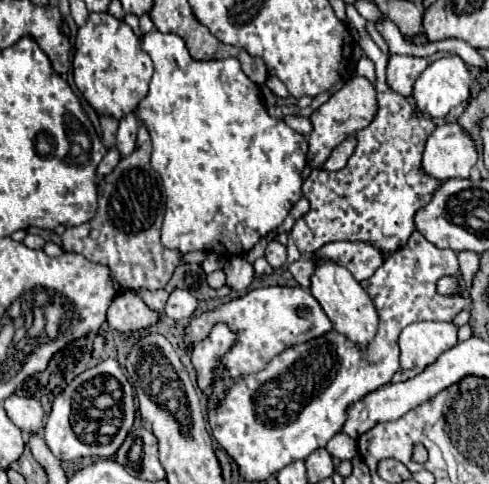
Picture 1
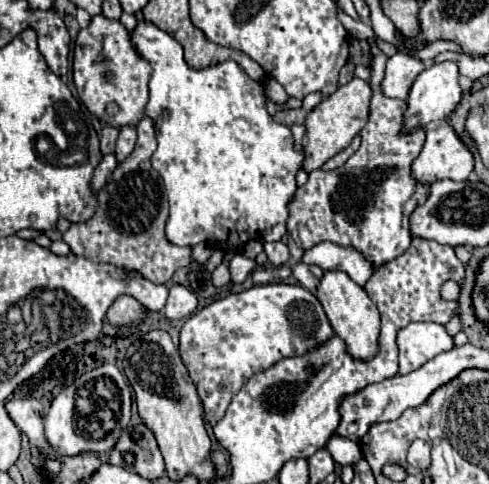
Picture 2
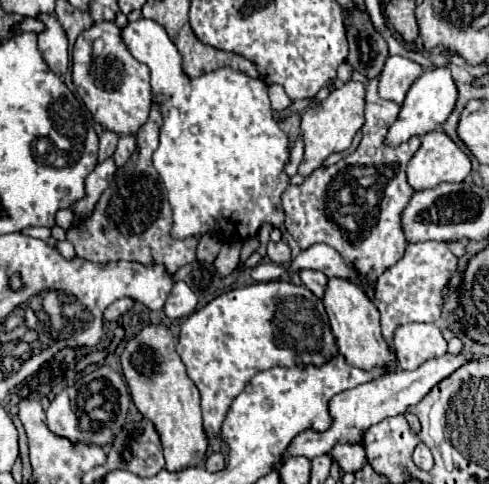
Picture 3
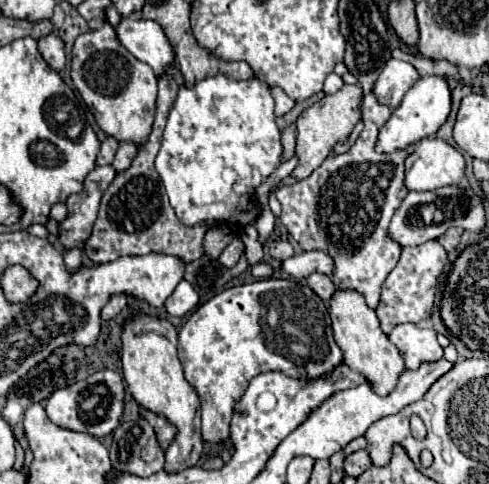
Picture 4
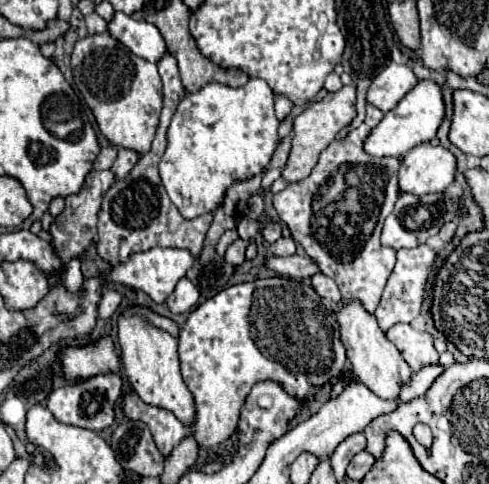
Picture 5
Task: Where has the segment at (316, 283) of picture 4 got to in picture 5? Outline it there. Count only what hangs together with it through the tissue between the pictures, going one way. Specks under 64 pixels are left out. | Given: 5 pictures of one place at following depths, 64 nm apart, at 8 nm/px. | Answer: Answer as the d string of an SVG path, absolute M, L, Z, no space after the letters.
M314 274L312 276L312 286L314 286L314 290L320 298L326 298L334 304L340 304L340 290L338 290L338 286L332 278L328 278L324 274Z

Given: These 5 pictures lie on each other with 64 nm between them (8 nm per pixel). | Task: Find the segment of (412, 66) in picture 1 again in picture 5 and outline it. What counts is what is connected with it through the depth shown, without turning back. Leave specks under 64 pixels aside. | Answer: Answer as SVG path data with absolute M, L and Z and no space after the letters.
M388 64L370 84L366 92L366 102L382 112L392 110L414 86L418 78L406 64Z

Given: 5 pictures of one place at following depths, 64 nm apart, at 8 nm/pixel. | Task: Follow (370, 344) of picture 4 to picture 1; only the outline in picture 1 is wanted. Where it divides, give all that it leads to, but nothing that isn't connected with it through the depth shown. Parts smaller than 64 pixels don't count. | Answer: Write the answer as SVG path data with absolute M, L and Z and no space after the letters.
M320 260L316 262L316 272L312 276L310 290L312 290L312 296L320 302L330 322L334 324L334 330L348 336L348 340L352 340L358 348L368 348L368 344L376 336L378 314L376 314L376 306L372 298L366 294L360 282L356 282L356 278L344 266L338 266L330 260Z

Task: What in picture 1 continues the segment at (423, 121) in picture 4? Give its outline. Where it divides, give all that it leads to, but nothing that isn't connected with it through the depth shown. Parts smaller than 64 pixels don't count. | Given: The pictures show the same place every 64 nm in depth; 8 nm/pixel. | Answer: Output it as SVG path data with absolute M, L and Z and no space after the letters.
M450 56L450 58L440 58L432 62L416 80L414 90L412 90L412 100L414 108L420 114L426 114L428 118L444 118L454 106L462 104L470 96L470 78L472 74L466 70L464 60L460 56Z

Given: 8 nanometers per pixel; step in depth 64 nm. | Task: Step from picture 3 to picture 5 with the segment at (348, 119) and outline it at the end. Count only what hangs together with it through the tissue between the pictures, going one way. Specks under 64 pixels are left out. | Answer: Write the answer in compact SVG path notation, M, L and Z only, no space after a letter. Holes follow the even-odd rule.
M342 86L338 92L328 94L324 100L310 104L302 114L298 114L292 120L292 150L288 156L288 162L282 170L282 178L286 182L300 182L304 180L312 168L318 162L320 152L338 136L338 132L356 116L356 88L354 86ZM316 118L316 122L314 122Z

